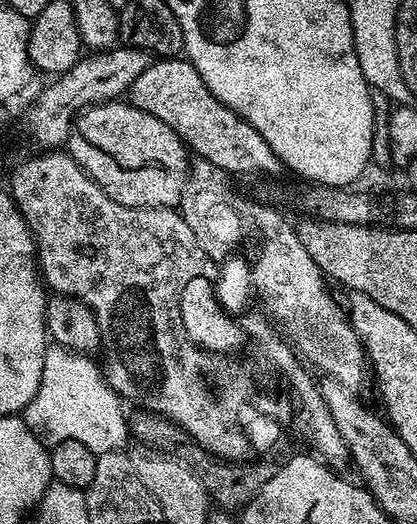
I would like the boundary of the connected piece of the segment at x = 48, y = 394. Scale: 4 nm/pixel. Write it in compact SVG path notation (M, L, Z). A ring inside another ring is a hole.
M58 346L48 347L41 370L41 386L37 386L37 394L33 394L29 406L21 413L29 430L33 430L35 437L44 444L50 446L57 442L76 440L98 454L120 451L124 447L123 443L129 440L129 420L125 412L123 416L121 397L103 379L100 365L91 360L94 359L90 355L81 352L70 352Z

